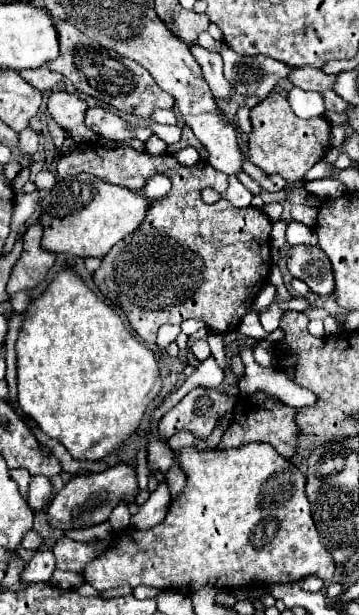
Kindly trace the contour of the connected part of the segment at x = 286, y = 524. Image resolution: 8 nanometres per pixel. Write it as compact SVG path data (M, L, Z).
M255 442L227 450L179 448L177 452L187 476L187 486L177 498L173 498L165 520L147 532L135 528L119 532L115 536L117 546L87 564L83 570L85 582L99 592L119 586L153 586L193 594L205 584L215 588L243 586L253 590L299 582L307 576L317 576L323 582L331 580L335 564L319 536L271 536L271 532L291 532L291 526L315 526L305 496L305 476L293 462L279 456L273 446Z

